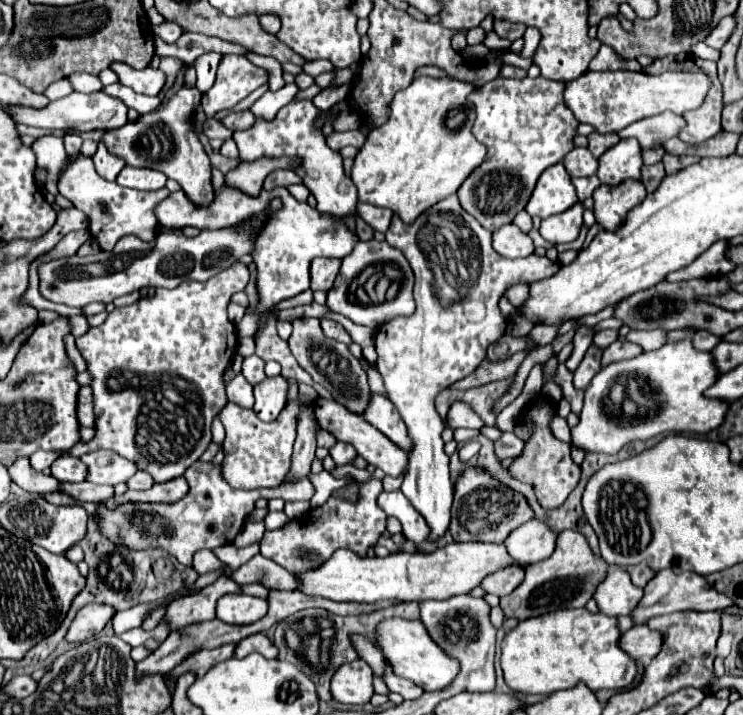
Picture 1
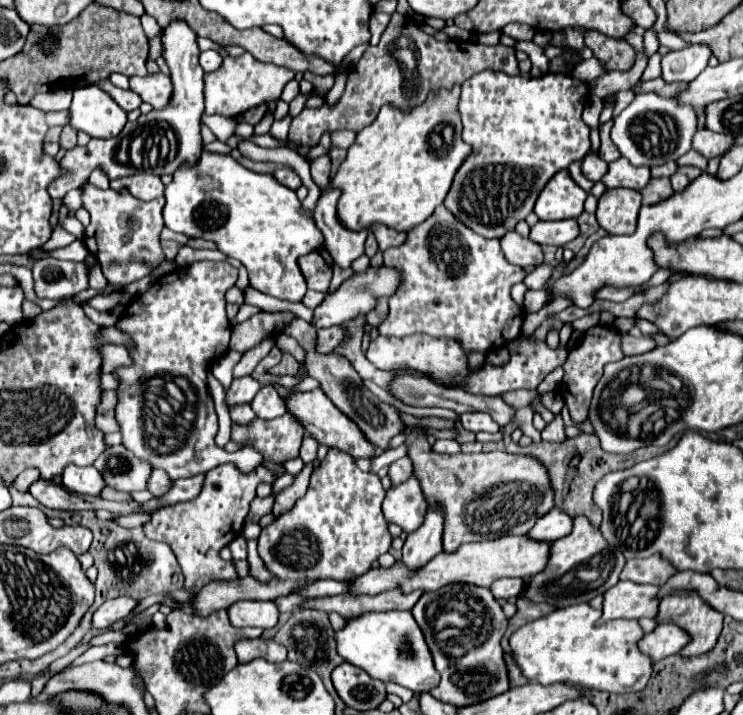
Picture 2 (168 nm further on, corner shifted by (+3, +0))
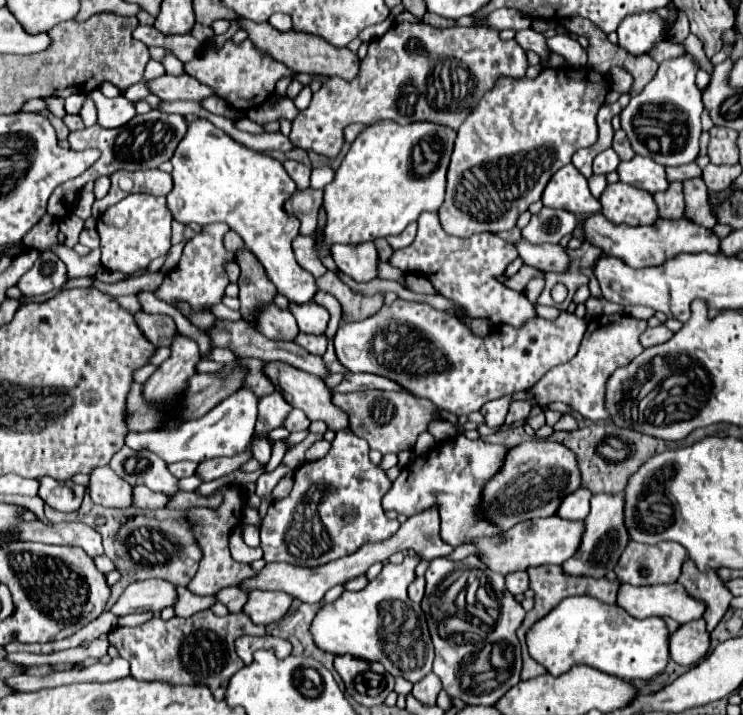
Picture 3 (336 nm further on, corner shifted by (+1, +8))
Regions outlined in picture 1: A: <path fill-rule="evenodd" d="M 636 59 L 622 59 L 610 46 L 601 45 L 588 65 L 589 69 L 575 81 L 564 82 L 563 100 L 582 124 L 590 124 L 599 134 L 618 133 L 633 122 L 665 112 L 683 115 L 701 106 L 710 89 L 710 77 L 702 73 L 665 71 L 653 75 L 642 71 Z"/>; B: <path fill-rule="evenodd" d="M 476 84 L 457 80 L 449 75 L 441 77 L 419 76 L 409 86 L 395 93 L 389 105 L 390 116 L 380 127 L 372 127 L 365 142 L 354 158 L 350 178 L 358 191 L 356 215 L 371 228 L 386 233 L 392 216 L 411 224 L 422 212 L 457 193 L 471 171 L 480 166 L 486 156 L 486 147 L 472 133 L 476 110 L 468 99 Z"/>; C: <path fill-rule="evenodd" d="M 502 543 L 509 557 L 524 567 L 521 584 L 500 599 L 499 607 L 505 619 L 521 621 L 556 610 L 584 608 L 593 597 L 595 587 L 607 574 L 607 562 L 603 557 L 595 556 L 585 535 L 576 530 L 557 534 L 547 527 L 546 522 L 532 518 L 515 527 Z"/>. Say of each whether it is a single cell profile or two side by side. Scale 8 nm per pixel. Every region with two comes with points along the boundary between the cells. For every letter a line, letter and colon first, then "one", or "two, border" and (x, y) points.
A: two, border (589, 69), (615, 70), (641, 71)
B: two, border (358, 201), (388, 208), (394, 214)
C: two, border (558, 534), (555, 538), (553, 551), (541, 561), (528, 563), (524, 567)

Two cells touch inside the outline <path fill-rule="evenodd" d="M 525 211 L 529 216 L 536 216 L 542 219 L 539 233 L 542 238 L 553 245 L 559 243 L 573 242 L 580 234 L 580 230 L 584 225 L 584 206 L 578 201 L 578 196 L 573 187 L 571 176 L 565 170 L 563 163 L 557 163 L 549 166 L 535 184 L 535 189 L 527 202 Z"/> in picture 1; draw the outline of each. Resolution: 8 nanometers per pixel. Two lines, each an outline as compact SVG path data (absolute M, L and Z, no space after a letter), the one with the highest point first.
M557 163L539 175L524 210L529 216L545 219L571 209L576 202L578 196L571 176L565 170L563 163Z
M578 201L574 206L571 206L571 209L542 219L538 230L547 242L558 245L559 243L571 243L576 240L583 225L584 206L581 201Z

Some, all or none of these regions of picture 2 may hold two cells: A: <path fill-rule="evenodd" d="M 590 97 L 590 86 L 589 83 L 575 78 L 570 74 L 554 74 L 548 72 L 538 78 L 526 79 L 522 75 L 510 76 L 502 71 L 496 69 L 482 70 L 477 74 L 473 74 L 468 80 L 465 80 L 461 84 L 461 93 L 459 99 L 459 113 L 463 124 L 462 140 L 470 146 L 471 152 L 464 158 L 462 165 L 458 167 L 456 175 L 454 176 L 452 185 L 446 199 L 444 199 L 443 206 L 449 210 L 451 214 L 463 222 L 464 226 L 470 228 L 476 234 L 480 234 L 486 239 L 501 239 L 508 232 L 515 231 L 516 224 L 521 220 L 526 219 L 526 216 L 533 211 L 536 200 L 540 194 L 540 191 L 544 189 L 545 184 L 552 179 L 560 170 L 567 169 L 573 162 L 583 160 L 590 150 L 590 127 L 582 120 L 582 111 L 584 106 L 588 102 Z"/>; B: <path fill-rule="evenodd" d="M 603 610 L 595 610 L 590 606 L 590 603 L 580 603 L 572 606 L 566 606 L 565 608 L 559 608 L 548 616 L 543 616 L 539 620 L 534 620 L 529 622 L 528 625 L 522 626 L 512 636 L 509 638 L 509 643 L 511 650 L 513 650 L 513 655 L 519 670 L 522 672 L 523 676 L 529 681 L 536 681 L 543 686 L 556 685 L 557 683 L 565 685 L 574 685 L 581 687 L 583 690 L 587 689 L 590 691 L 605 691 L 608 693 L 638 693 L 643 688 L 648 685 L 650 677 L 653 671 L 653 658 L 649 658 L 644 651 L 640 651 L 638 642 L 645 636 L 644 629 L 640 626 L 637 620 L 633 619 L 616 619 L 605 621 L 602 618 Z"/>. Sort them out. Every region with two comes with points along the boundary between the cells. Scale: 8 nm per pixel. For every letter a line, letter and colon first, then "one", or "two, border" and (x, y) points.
A: one
B: one

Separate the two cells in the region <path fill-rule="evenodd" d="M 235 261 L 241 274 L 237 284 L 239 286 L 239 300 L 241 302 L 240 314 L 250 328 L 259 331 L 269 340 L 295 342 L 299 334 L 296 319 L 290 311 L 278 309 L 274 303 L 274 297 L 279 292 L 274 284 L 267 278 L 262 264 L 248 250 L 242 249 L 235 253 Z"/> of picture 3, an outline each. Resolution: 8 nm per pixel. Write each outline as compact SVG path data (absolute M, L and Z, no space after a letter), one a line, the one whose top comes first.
M242 249L235 253L235 261L241 274L237 284L239 286L240 314L250 328L259 331L257 315L263 307L274 303L274 297L279 292L267 278L262 264L248 250Z
M273 303L261 309L257 321L259 332L269 340L295 342L298 337L299 329L293 314L278 309Z

